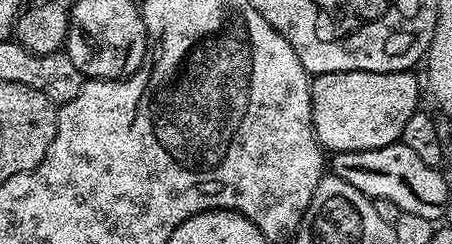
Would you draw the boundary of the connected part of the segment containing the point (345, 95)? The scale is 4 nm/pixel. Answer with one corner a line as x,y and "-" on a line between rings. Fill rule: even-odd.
339,71
338,73
319,73
312,78
311,81
311,111
313,112
313,130
317,136
317,142
321,145
322,150
332,151
333,153
346,153
347,151
371,151
372,149
378,149
379,147
387,147
388,145
398,144
403,135
403,127
407,127
407,119
411,119
411,115
418,112
419,106
417,105
421,101
421,89
423,93
423,85
417,82
416,72
406,71
404,73
376,73
375,71

